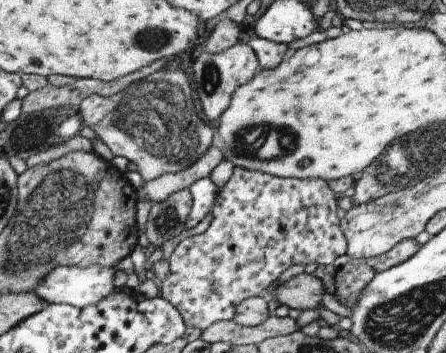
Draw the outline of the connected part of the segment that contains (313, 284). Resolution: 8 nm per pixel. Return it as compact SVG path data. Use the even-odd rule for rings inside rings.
M304 272L278 285L278 288L272 289L268 296L274 296L280 305L288 306L289 309L296 308L303 311L318 308L324 293L322 280Z

